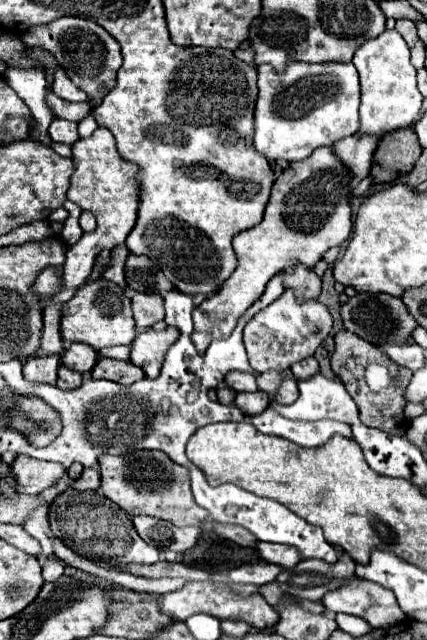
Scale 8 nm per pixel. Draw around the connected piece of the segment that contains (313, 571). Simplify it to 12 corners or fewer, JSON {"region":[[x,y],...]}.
{"region":[[303,559],[277,577],[285,593],[321,599],[357,579],[355,561]]}

